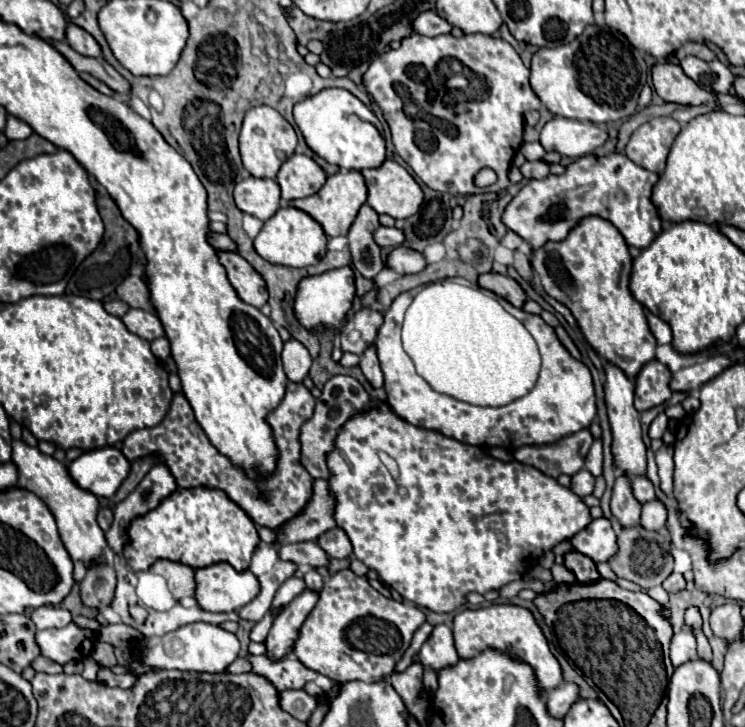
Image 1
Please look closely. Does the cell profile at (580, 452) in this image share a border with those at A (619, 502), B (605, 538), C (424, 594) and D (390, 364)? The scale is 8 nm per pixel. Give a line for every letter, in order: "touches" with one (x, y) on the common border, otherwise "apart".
A: apart
B: apart
C: touches (534, 467)
D: touches (549, 443)

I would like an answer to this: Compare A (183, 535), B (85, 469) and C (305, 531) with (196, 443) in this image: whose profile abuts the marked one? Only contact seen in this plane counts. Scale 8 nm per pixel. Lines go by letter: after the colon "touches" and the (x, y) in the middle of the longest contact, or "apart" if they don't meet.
A: touches (227, 497)
B: touches (124, 455)
C: touches (303, 508)

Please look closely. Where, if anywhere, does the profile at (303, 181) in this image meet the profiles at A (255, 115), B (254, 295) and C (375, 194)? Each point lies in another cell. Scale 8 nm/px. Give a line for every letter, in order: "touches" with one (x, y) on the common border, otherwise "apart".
A: touches (282, 163)
B: apart
C: apart

